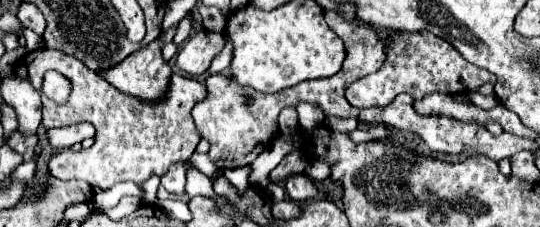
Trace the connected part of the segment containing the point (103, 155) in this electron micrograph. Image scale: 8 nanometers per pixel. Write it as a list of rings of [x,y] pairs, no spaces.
[[[38,49],[34,53],[34,59],[28,63],[28,79],[34,85],[34,89],[42,91],[42,81],[44,81],[44,73],[46,71],[58,71],[62,73],[70,85],[70,99],[66,103],[54,103],[48,97],[42,97],[42,125],[44,127],[64,127],[64,125],[76,125],[80,121],[86,121],[90,125],[94,125],[96,129],[96,143],[90,147],[88,152],[61,152],[54,154],[48,164],[50,175],[62,179],[62,181],[70,181],[70,179],[82,179],[86,183],[90,183],[92,187],[98,185],[102,189],[108,189],[120,181],[132,181],[132,183],[142,183],[146,179],[150,179],[152,175],[164,175],[168,171],[170,165],[178,163],[178,161],[188,161],[190,155],[196,151],[196,145],[200,143],[200,133],[196,131],[196,125],[192,121],[192,107],[200,101],[204,101],[204,97],[208,95],[206,85],[198,83],[192,77],[182,77],[182,75],[172,75],[170,81],[170,91],[166,95],[166,99],[158,101],[158,103],[144,103],[136,97],[124,95],[120,91],[116,91],[104,77],[92,73],[88,67],[84,67],[84,63],[80,63],[76,57],[64,55],[62,51],[50,51],[50,49]]]

